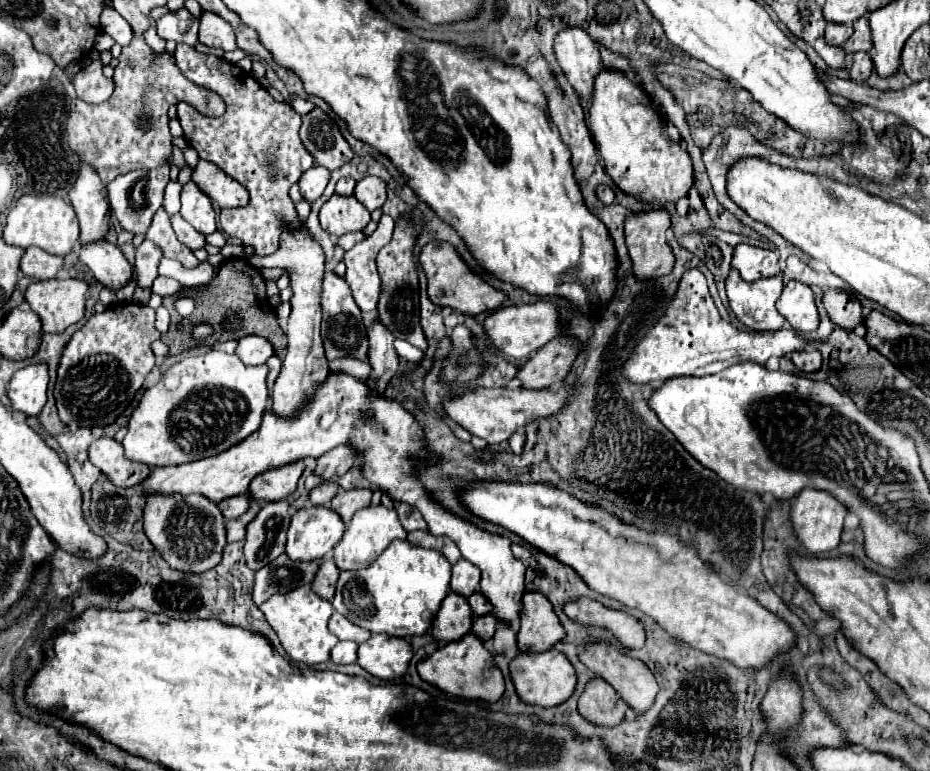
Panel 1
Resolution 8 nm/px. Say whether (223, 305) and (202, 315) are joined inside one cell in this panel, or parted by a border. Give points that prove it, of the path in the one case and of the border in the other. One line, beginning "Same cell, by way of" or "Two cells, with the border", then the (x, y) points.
Same cell, by way of (212, 313)

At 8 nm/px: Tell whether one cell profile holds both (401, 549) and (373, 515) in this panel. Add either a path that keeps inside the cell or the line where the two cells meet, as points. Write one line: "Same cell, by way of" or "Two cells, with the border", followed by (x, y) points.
Two cells, with the border (365, 568), (373, 564), (374, 560), (377, 560), (378, 556), (381, 556), (382, 552), (385, 552), (386, 548), (394, 540), (407, 539)

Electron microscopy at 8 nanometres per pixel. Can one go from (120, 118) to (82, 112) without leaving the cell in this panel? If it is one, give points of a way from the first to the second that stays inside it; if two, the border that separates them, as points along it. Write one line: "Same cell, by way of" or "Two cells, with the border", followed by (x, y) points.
Same cell, by way of (95, 116), (88, 114)

